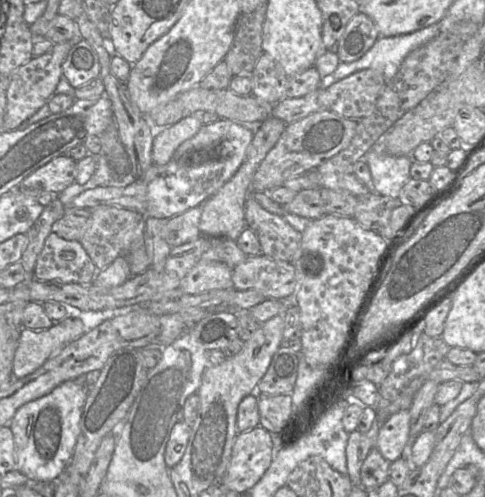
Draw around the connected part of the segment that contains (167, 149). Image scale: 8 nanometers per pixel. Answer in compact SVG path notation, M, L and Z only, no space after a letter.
M194 115L187 116L166 129L161 130L153 139L153 164L165 165L175 150L186 140L193 137L203 122Z

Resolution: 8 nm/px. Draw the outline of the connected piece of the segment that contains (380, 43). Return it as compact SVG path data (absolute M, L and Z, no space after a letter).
M435 23L411 33L380 37L358 60L340 62L331 75L322 78L320 89L326 90L335 81L363 69L377 70L388 81L396 75L403 60L411 51L432 40L439 33L439 24Z

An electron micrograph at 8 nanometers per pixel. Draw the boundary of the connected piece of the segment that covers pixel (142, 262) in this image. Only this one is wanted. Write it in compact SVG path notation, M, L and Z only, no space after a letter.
M116 206L94 207L79 243L97 268L104 270L117 257L125 256L131 275L139 275L151 267L144 241L145 221L146 217L131 209Z

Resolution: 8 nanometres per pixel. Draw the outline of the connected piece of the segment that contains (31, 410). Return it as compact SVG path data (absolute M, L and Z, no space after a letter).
M92 371L85 376L68 380L49 394L30 401L21 406L5 426L9 426L15 442L15 463L18 471L34 480L55 481L65 470L71 460L77 438L80 432L80 420L87 399L90 385L93 385L99 377L99 371Z

